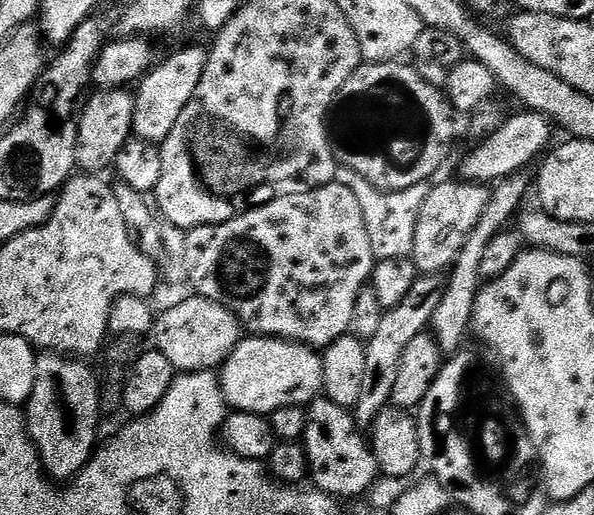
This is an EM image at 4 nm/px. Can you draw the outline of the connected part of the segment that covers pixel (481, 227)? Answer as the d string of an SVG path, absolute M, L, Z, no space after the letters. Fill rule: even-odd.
M526 172L515 173L512 177L506 177L505 180L498 182L490 190L491 198L489 203L485 203L485 211L481 211L481 219L477 219L477 227L473 227L465 247L457 255L455 264L449 270L449 276L443 286L441 303L437 303L437 311L429 326L443 355L456 354L464 348L463 340L466 339L467 333L469 337L469 330L473 325L475 297L481 288L481 258L485 247L489 247L489 243L493 243L497 234L504 232L510 226L507 224L510 223L511 216L516 212L515 217L524 208L522 205L523 196L527 193L527 176Z

